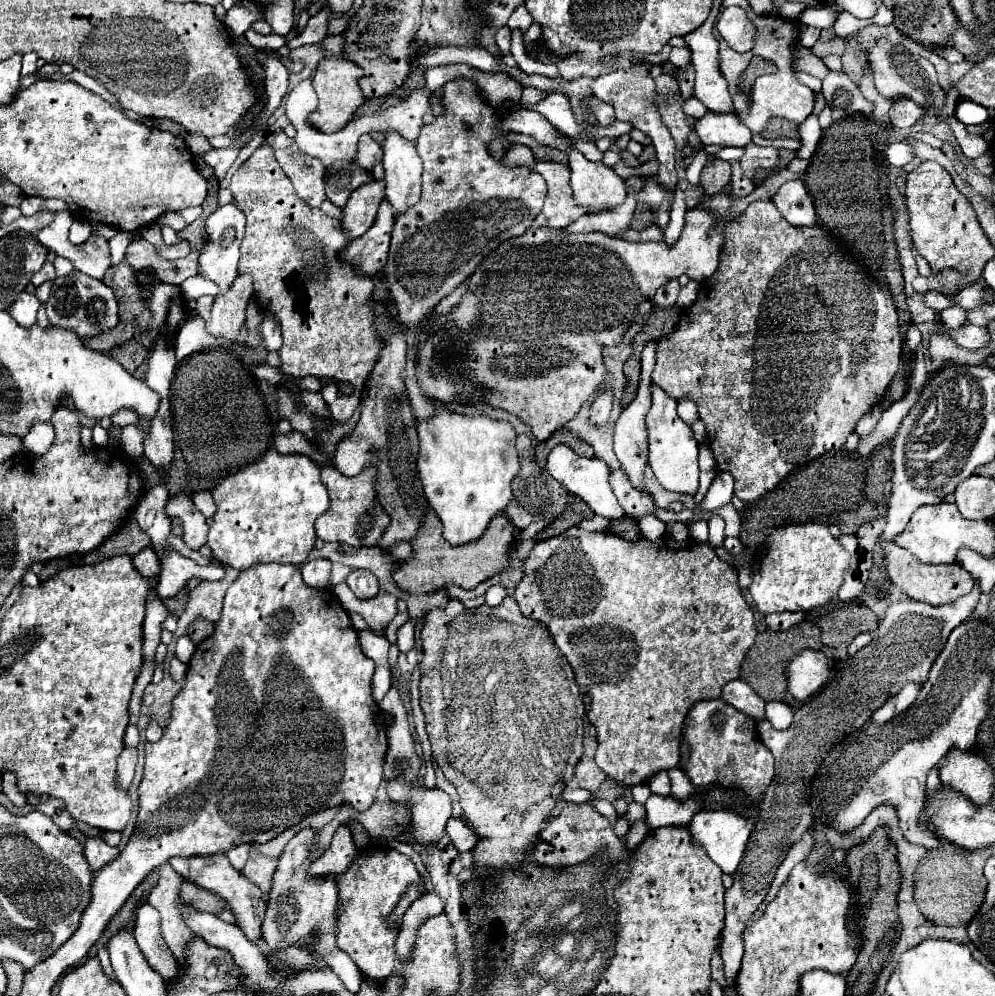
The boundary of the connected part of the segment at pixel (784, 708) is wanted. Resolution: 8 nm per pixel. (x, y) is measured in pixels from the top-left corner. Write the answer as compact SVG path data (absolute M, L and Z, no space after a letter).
M777 700L765 704L765 716L777 730L785 730L793 722L793 710L785 702L777 702Z

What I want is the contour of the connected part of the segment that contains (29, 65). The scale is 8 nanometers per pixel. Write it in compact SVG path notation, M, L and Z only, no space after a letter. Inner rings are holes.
M29 52L29 54L23 54L23 70L21 70L21 76L27 76L27 74L33 74L37 70L37 60L39 56L35 52Z

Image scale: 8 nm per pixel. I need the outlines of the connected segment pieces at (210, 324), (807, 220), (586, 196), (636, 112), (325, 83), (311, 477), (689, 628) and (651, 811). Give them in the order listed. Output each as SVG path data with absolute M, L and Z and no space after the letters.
M247 274L237 276L233 286L217 296L211 308L211 320L205 320L205 328L215 338L223 338L231 348L237 342L237 334L245 322L245 308L253 296L251 278Z
M801 180L785 182L773 196L775 206L783 218L793 226L809 226L815 222L813 200Z
M591 162L589 172L583 172L579 184L573 184L575 200L583 206L593 206L591 212L611 208L625 200L625 182L605 164Z
M635 64L631 66L629 70L615 70L611 74L605 74L605 76L599 76L593 80L593 94L599 98L599 100L605 100L609 104L613 104L615 112L617 112L617 120L625 120L625 122L631 122L637 130L645 132L651 140L653 140L653 146L655 146L655 152L657 152L657 162L659 162L659 168L655 172L655 178L659 182L659 186L665 190L665 192L675 192L677 188L677 172L675 172L675 142L667 130L667 126L661 122L661 116L653 104L653 98L655 98L655 82L649 74L649 68L645 64Z
M325 58L319 62L319 68L317 68L315 78L313 78L313 88L319 96L319 106L309 116L309 122L317 130L331 134L331 132L341 130L345 124L349 124L349 120L353 120L355 110L363 104L363 94L359 88L361 76L363 76L361 68L357 68L353 62L349 62L345 58Z
M269 450L261 460L249 464L245 470L235 472L223 478L217 488L213 490L213 498L217 504L217 512L213 516L213 524L209 528L209 542L207 546L213 552L213 558L225 566L243 570L257 562L279 562L279 564L293 564L299 566L307 560L315 534L315 520L327 512L329 508L329 494L321 482L319 466L301 454L277 454Z
M569 528L567 532L563 532L555 538L537 542L533 546L533 550L529 552L529 556L523 562L523 578L517 584L513 598L527 618L547 624L549 632L555 638L555 644L567 656L567 660L575 672L579 688L591 696L591 710L587 712L587 718L597 728L599 748L595 752L595 762L619 786L643 784L651 774L677 766L679 746L681 746L681 726L683 726L685 714L689 712L689 708L695 702L717 698L727 682L739 678L739 666L757 636L753 610L745 602L745 598L739 590L739 584L737 584L737 570L731 564L727 564L725 560L721 560L713 552L711 546L699 544L695 540L689 540L689 550L687 550L687 542L673 540L673 546L671 546L671 540L667 540L667 538L659 538L657 542L651 542L647 538L629 542L629 540L623 540L621 536L615 536L609 532L587 532L581 528Z
M651 796L647 802L645 802L645 808L647 808L647 826L649 830L657 830L657 828L663 828L663 826L673 826L673 824L681 824L681 826L687 826L691 816L695 812L699 812L699 806L701 802L699 800L685 800L685 802L677 802L675 798L661 798L661 796Z

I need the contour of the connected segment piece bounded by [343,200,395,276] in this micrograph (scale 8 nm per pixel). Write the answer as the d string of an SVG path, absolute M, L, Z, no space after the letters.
M383 200L375 224L347 246L343 258L349 260L355 268L359 268L365 276L373 276L375 272L379 272L387 262L393 224L393 208L391 204L387 204L387 200Z

